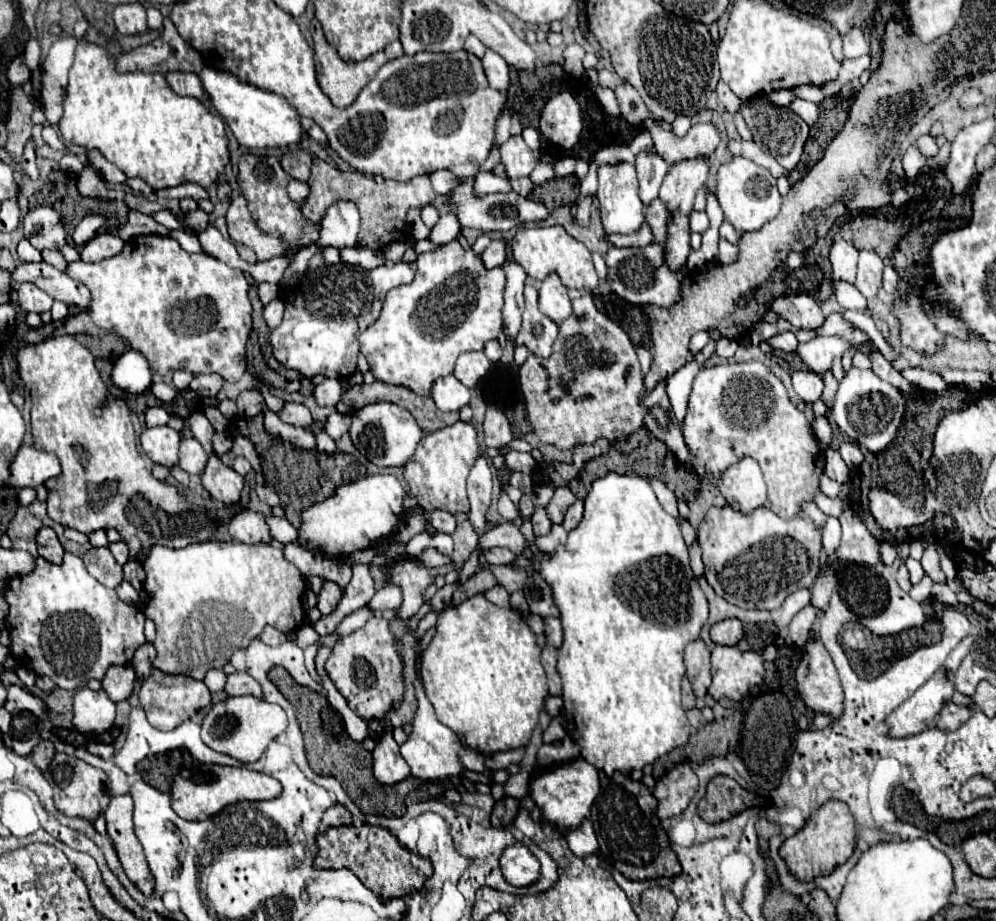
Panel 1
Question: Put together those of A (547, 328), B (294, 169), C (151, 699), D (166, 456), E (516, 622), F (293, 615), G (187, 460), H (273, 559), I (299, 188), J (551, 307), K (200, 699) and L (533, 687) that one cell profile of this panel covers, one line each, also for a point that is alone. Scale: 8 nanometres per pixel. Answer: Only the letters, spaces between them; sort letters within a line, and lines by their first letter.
A
B
C K
D
E L
F H
G
I
J

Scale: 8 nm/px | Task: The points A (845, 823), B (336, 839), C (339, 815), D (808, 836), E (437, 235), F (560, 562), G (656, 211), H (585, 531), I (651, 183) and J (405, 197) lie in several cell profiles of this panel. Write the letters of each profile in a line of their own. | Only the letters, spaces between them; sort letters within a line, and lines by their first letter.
A D
B
C
E
F H
G
I
J

